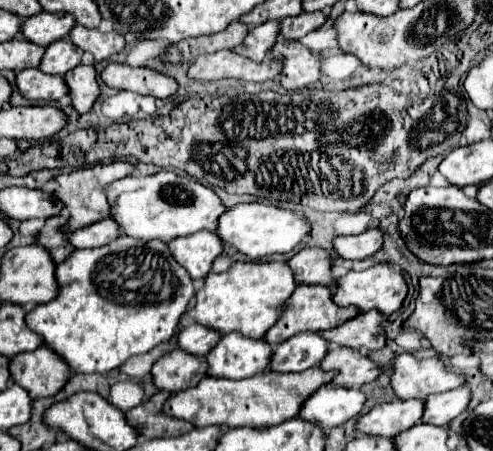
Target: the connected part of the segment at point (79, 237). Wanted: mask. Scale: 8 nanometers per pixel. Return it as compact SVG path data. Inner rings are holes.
M106 218L102 222L96 222L94 226L76 230L70 234L70 244L74 248L96 248L110 244L120 236L120 224L112 218Z

